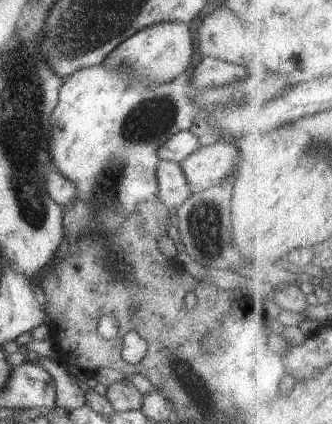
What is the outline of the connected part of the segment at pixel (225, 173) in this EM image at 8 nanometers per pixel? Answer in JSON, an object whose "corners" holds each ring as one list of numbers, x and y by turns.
{"corners":[[217,139,207,146,201,147,180,161,185,174,189,191,205,191,223,179,229,178,230,171,239,159,239,150,234,141]]}

